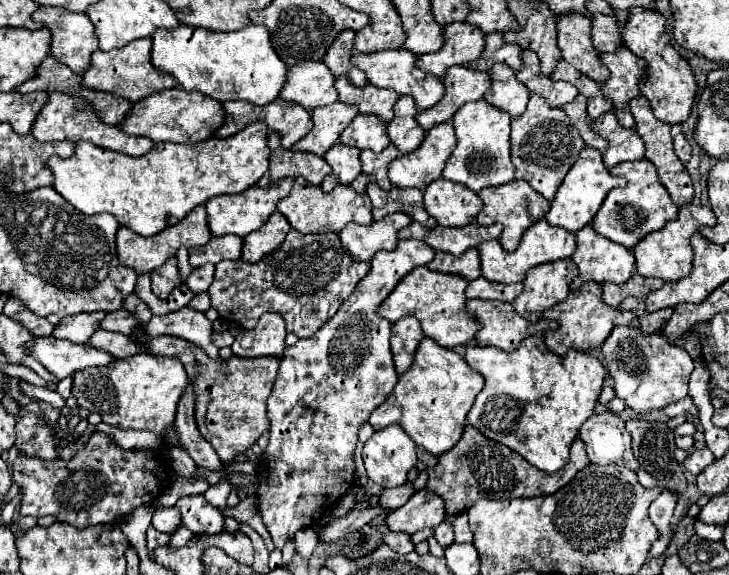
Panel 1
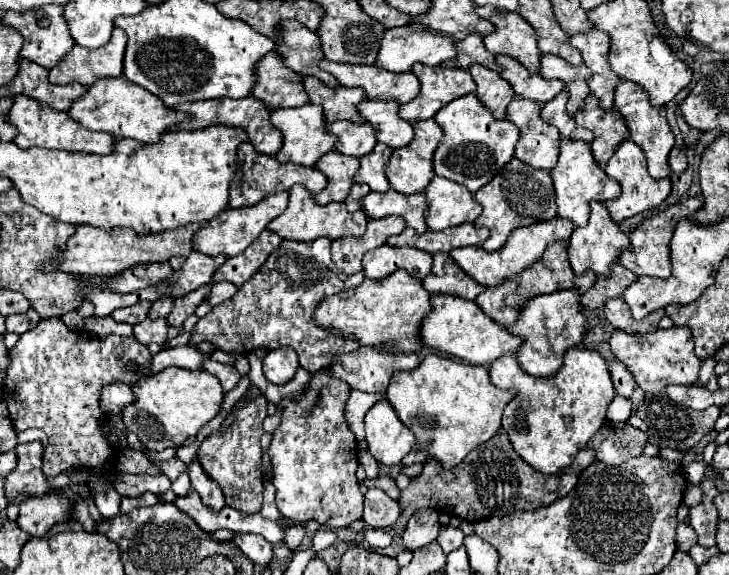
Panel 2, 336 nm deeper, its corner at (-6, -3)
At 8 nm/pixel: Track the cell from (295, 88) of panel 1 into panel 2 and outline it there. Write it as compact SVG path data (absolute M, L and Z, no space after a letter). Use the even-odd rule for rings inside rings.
M270 51L268 55L264 55L254 69L256 83L250 95L268 105L270 111L282 107L300 107L308 103L302 77L298 73L292 73L292 69L288 69L280 61L280 57L276 57L276 53Z

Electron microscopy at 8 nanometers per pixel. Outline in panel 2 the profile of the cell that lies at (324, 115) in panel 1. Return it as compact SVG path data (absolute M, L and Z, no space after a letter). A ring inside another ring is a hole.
M306 103L302 107L292 107L292 109L280 109L280 111L272 111L270 113L270 123L282 133L282 147L280 151L274 155L280 163L296 163L296 165L304 165L304 167L314 167L316 161L334 149L336 137L328 137L328 133L324 133L324 113L320 109L320 105L312 105Z

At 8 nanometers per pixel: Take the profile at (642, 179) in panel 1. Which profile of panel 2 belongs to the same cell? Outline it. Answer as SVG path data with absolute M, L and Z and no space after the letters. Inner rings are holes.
M630 139L622 141L622 143L616 147L616 151L614 151L614 155L610 157L610 161L606 163L604 171L606 171L612 179L616 179L616 181L620 183L620 187L622 187L620 197L610 199L610 201L604 201L604 205L606 205L606 209L608 209L610 217L612 217L612 221L616 221L616 223L622 221L622 219L626 219L626 217L632 217L632 215L638 215L638 213L642 213L642 211L650 211L650 209L658 207L658 205L668 197L668 193L670 193L670 189L672 189L670 179L652 179L652 177L648 175L646 157L644 157L642 149L640 149L634 141L630 141Z

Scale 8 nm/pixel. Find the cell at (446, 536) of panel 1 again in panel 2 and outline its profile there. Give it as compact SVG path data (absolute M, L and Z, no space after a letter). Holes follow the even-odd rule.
M448 525L448 527L444 527L444 529L440 531L440 535L438 535L436 541L442 545L442 549L444 549L446 553L450 553L450 551L454 551L454 549L458 549L458 547L462 545L464 533L462 533L458 527Z

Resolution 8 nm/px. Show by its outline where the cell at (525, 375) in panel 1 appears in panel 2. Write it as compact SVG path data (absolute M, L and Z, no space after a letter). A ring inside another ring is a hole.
M568 349L564 363L554 377L536 379L516 365L516 357L500 357L490 367L490 377L500 389L516 389L516 397L504 409L502 429L514 451L536 471L554 475L572 465L580 449L600 429L606 409L616 395L610 371L600 353L590 349Z

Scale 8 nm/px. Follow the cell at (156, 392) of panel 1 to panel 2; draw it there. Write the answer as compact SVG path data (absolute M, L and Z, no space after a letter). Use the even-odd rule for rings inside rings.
M168 367L144 381L138 381L132 391L136 401L122 411L124 423L150 451L180 447L188 437L194 437L202 425L218 415L224 401L224 389L212 373L176 367Z

